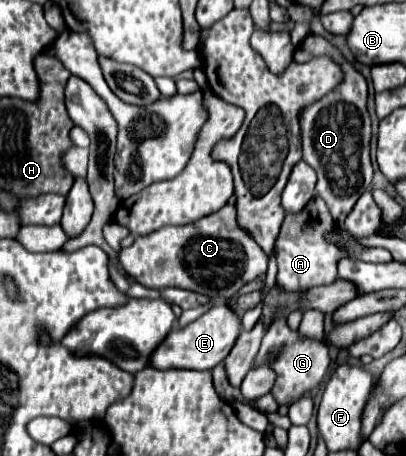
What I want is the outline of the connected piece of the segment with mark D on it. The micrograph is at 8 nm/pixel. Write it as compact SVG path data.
M307 35L293 53L295 63L307 63L315 57L331 57L343 71L343 81L317 103L301 109L301 141L303 141L303 161L309 163L317 173L317 193L325 199L337 225L343 225L345 217L351 213L355 201L361 193L371 187L373 167L369 159L369 139L371 139L371 119L367 113L367 81L355 71L351 63L343 57L329 41L323 37Z

